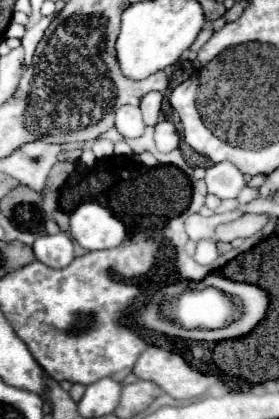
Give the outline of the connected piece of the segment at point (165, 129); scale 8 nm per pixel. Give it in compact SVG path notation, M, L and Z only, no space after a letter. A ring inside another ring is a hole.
M160 121L156 125L156 147L158 147L158 151L170 153L170 151L178 149L178 141L180 141L180 135L170 121Z

